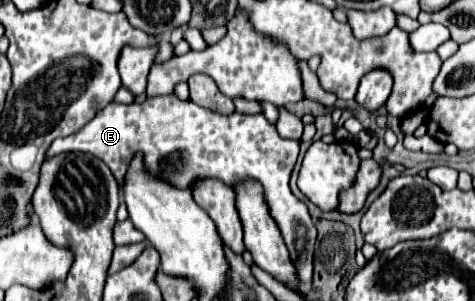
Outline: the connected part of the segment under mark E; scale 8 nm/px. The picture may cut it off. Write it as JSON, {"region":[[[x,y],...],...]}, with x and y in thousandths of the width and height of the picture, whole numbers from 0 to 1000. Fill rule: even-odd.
{"region":[[[368,316],[309,322],[301,342],[276,349],[234,342],[171,435],[116,462],[99,495],[95,528],[141,502],[183,502],[208,522],[242,581],[251,628],[259,621],[272,542],[288,508],[301,508],[301,548],[314,581],[377,628],[402,628],[415,595],[457,595],[491,628],[512,601],[545,601],[566,708],[592,761],[613,860],[625,874],[629,927],[655,940],[667,761],[642,674],[608,628],[608,581],[629,515],[629,468],[587,455],[579,415],[571,415],[558,382],[516,382],[499,369],[465,382],[419,355],[402,329],[381,336]]]}

